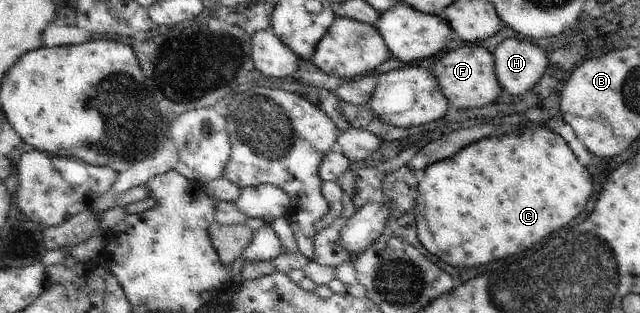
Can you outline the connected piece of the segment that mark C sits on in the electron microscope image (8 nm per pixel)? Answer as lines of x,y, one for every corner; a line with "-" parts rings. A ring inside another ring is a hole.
546,127
527,128
517,134
502,133
504,136
494,136
494,138
486,138
486,140
479,140
472,143
472,146
460,149
456,154
456,160
454,158
444,159
438,161
433,165
430,165
425,169
424,180
418,184
418,192
416,197
415,208
415,227
417,228
417,237
421,242
421,245
434,256
438,256
440,260
444,260
446,264
452,266
486,266
490,262
496,262
496,260
506,260
510,256
518,256
526,250
530,250
532,246
540,244
544,238
548,238
552,232
558,232
560,228
564,228
568,222
580,222
580,218
584,216
586,210
586,204
588,200
592,198
592,192
594,192
594,186
592,185
592,175
590,170
586,170
582,164
578,161
576,155
570,146
564,141
564,138
554,131
551,132

